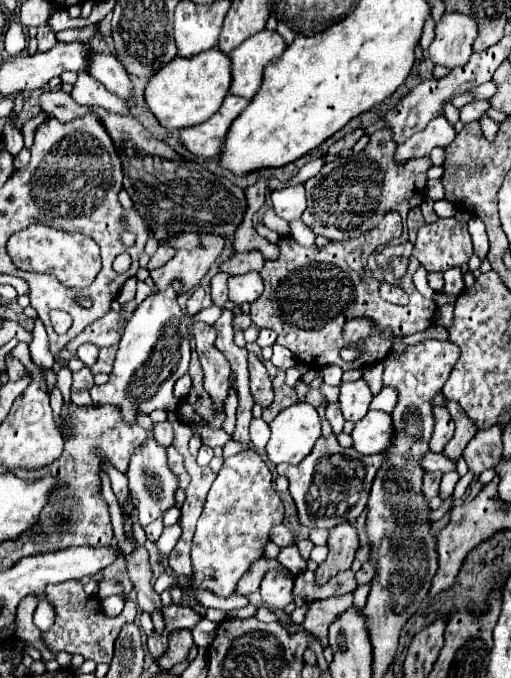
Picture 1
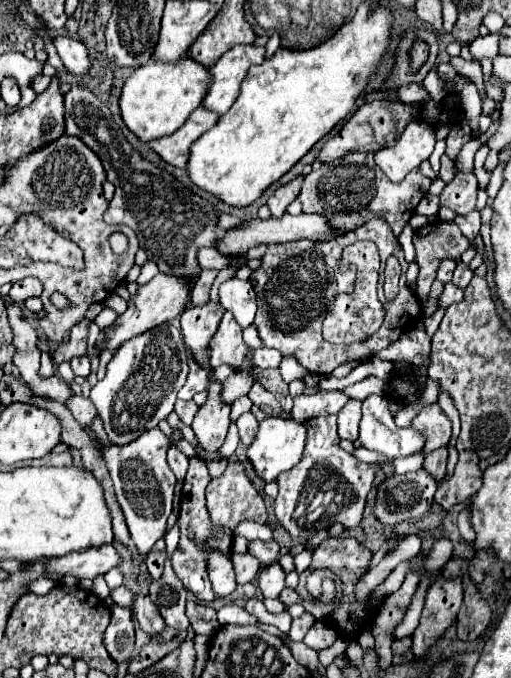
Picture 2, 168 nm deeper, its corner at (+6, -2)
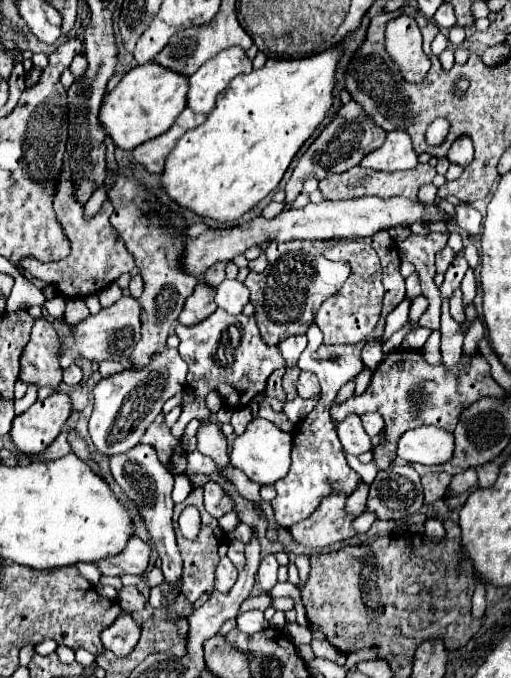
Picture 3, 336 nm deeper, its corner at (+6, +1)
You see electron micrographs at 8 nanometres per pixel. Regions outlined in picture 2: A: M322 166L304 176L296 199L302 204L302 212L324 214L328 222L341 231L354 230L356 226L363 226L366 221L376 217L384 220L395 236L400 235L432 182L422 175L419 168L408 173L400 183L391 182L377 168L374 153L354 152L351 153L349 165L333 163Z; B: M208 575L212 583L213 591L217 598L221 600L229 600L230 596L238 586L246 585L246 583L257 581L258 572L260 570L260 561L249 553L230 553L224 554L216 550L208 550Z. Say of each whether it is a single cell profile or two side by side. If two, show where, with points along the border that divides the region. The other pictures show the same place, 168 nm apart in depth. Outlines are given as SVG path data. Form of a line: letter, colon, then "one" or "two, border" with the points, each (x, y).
A: one
B: two, border (231, 554), (230, 559), (235, 582), (238, 585)

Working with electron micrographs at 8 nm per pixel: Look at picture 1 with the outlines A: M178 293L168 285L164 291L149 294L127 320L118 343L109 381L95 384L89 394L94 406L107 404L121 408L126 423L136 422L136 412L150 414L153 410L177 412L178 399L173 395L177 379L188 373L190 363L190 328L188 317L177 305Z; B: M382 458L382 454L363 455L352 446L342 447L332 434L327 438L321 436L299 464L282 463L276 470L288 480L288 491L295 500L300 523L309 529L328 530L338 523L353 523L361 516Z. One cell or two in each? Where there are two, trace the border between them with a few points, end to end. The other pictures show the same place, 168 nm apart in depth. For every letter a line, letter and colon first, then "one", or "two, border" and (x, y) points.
A: one
B: one

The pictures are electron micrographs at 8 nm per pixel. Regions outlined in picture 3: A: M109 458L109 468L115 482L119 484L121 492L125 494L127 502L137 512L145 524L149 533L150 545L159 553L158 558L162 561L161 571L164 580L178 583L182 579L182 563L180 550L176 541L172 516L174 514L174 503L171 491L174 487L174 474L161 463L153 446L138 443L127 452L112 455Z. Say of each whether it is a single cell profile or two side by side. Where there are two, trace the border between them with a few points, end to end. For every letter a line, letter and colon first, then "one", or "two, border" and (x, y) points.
A: one

